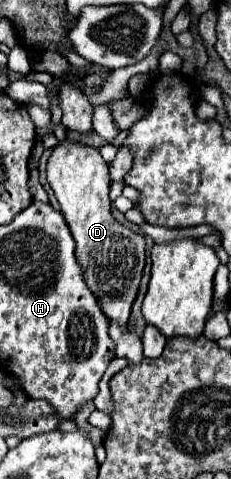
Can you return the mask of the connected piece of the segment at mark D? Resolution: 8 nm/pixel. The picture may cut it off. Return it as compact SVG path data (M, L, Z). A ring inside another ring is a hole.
M64 139L54 147L46 171L48 183L76 241L76 259L84 269L88 287L98 297L106 317L110 321L126 325L130 317L130 307L138 293L146 259L146 245L140 233L132 233L128 227L120 225L110 213L110 177L100 149L80 141Z

